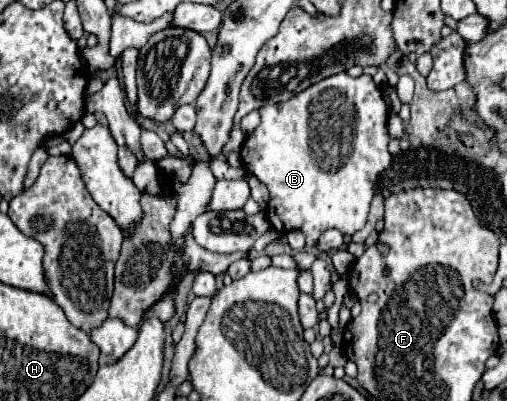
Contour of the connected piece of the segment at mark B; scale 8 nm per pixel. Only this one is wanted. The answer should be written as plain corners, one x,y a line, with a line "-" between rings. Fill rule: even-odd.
341,72
295,94
289,102
263,106
259,112
261,124
243,142
241,160
245,172
269,188
267,218
271,226
277,232
301,230
307,238
307,250
313,250
319,234
327,228
337,228
343,234
361,230
367,222
377,176
391,164
391,154
387,152
387,104
373,78
367,74
353,78

